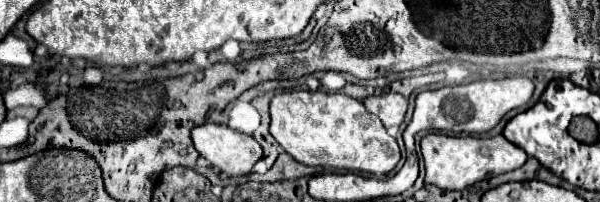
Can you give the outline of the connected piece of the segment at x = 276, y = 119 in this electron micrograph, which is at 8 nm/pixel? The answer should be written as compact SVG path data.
M289 91L275 95L271 99L271 123L269 133L275 141L299 163L315 167L335 167L359 173L371 173L373 177L387 175L399 163L399 145L395 137L387 133L381 125L381 119L371 115L359 99L353 99L343 93L325 93L325 91Z

